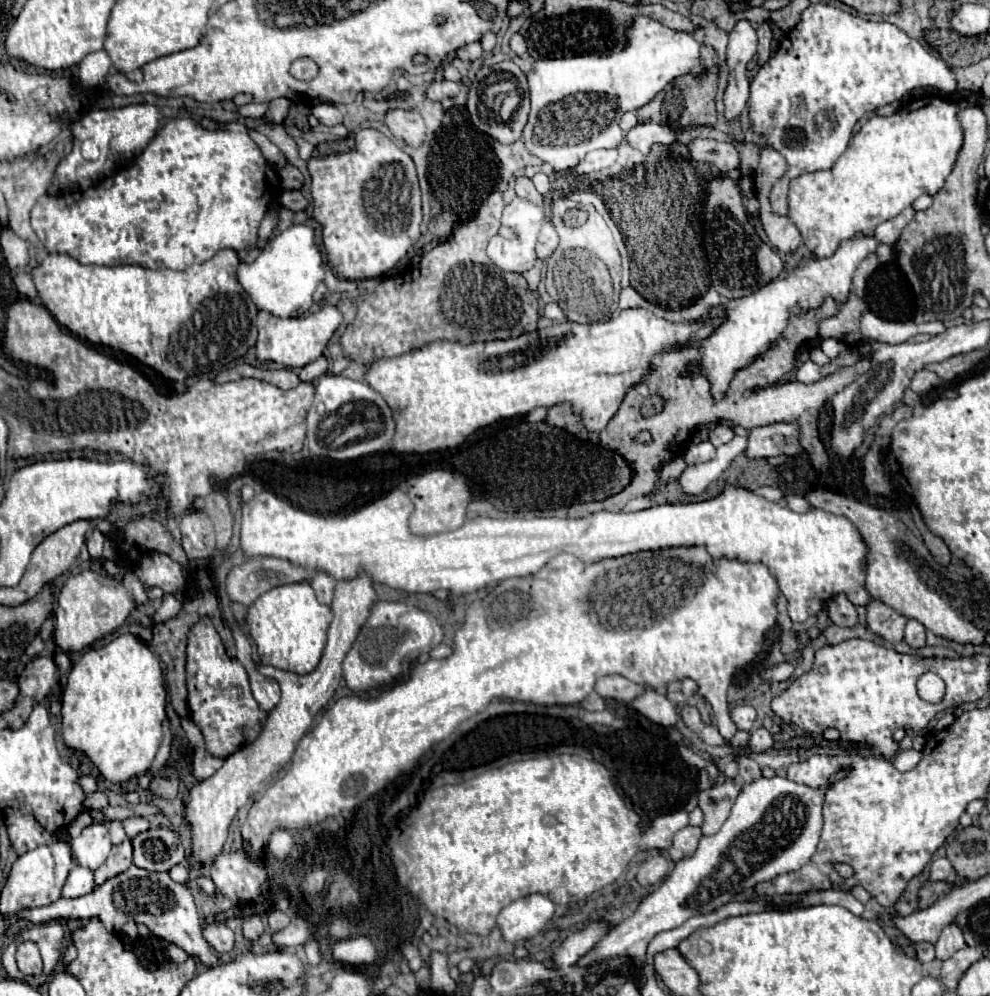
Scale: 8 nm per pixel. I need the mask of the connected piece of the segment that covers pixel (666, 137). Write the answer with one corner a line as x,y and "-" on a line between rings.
637,124
635,128
631,128
625,134
627,144
631,144
633,148
641,150
643,154
647,154
651,150
653,144
673,144
675,142
675,132
669,126
659,126
659,124

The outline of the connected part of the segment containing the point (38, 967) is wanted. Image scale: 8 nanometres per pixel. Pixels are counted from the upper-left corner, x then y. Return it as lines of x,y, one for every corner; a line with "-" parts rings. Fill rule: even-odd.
23,942
17,948
17,964
23,974
41,974
43,972
43,962
41,962
39,950
33,942

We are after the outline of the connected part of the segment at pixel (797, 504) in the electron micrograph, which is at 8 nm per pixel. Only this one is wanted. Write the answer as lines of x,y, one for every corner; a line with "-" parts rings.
787,494
785,496
785,500
787,500
787,506
791,508
791,510
795,510
795,512
807,512
811,506
807,504
807,500
805,498
801,498
801,496
795,496
795,494

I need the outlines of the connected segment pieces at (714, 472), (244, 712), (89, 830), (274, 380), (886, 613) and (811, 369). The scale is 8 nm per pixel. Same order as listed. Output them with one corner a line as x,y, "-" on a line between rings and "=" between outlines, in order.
735,436
729,444
723,444
717,448
717,456
711,462
705,462
699,466
697,464
687,466
679,478
683,492
701,494
711,482
715,482
723,474
723,470
731,464
731,460
739,456
745,448
747,448
747,438
=
209,618
199,620
189,632
187,644
187,706
193,724
201,730
205,738
207,752
215,758
227,758
237,748
251,744
257,732
265,726
267,712
253,698
249,688
249,676
237,658
229,658
=
93,822
91,826
83,828
77,838
71,840
71,850
79,866
97,870
111,852
109,828
101,822
=
281,368
281,370
265,370
265,374
267,374
267,378
265,378
267,382
271,382
271,384
283,388
283,390
295,388
295,386
301,382
299,376
297,376
293,370
289,370
289,368
=
871,598
867,604
867,626
893,644
903,638
905,616
901,616
881,600
=
805,362
799,370
797,370
797,380
799,382
805,382
805,384
813,384
817,380
821,380
821,368
815,364
815,362

